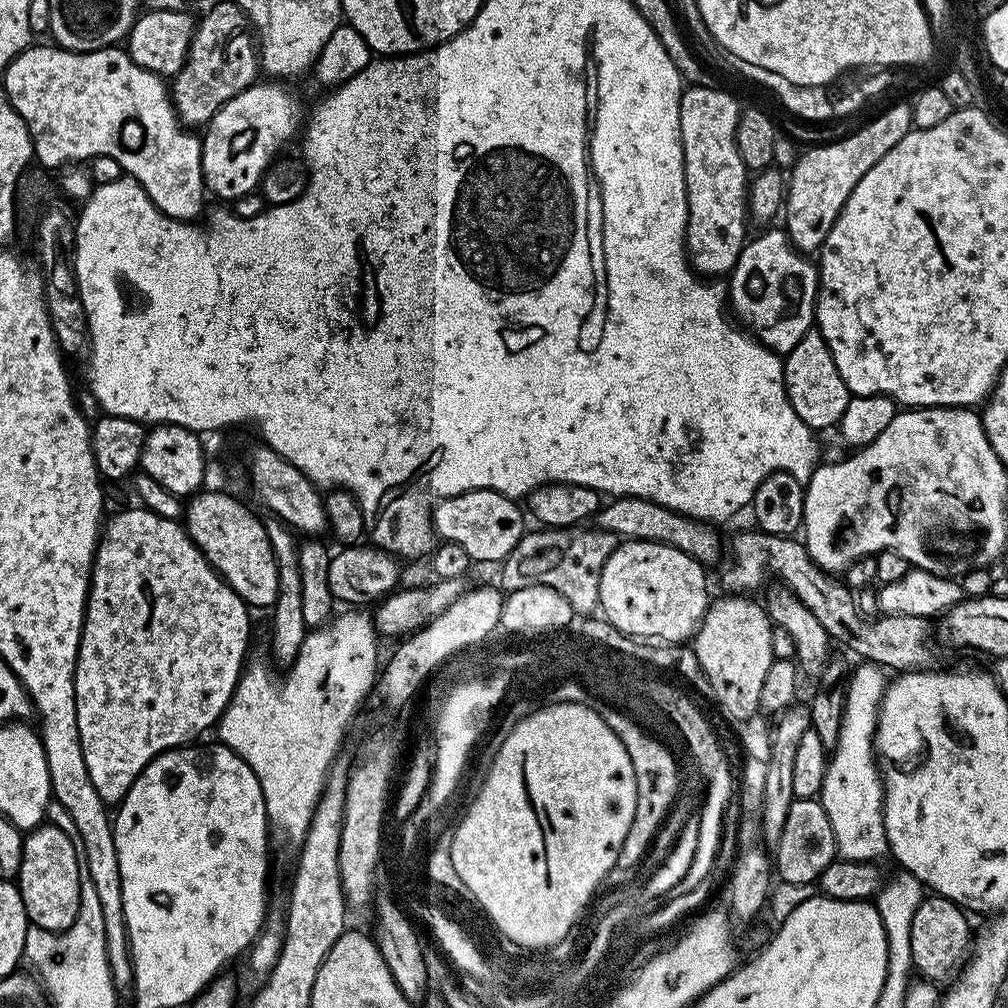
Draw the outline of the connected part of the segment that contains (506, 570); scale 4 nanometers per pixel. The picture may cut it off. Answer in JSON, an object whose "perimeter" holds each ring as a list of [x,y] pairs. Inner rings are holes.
{"perimeter":[[[595,526],[586,527],[541,527],[540,532],[525,531],[518,546],[510,550],[508,557],[499,565],[499,587],[510,593],[531,584],[550,586],[570,602],[573,613],[595,613],[600,602],[602,566],[606,566],[606,558],[614,554],[618,538],[613,532],[604,532]]]}

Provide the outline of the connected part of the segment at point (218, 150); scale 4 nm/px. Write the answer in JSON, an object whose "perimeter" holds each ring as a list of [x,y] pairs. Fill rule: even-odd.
{"perimeter":[[[257,82],[251,84],[242,94],[230,98],[214,114],[214,118],[208,121],[202,132],[202,170],[204,171],[204,182],[209,193],[228,202],[234,202],[238,198],[248,196],[251,192],[257,191],[260,180],[264,176],[264,171],[272,165],[273,160],[277,159],[279,150],[283,144],[291,142],[302,128],[302,116],[300,120],[300,100],[294,93],[288,92],[287,83],[268,82],[263,84]]]}

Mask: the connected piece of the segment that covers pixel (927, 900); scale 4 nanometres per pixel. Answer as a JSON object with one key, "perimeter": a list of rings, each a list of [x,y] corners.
{"perimeter":[[[935,894],[925,895],[914,914],[914,922],[910,922],[912,966],[923,979],[933,982],[956,979],[970,955],[970,945],[974,939],[973,929],[968,929],[967,918],[965,909],[953,900]]]}

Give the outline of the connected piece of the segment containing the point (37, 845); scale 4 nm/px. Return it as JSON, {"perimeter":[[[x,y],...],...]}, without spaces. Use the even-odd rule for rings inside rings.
{"perimeter":[[[51,822],[31,829],[24,836],[22,866],[15,883],[19,887],[29,925],[33,928],[41,928],[47,932],[64,932],[74,926],[74,918],[78,918],[82,856],[78,851],[77,841],[69,836]]]}

